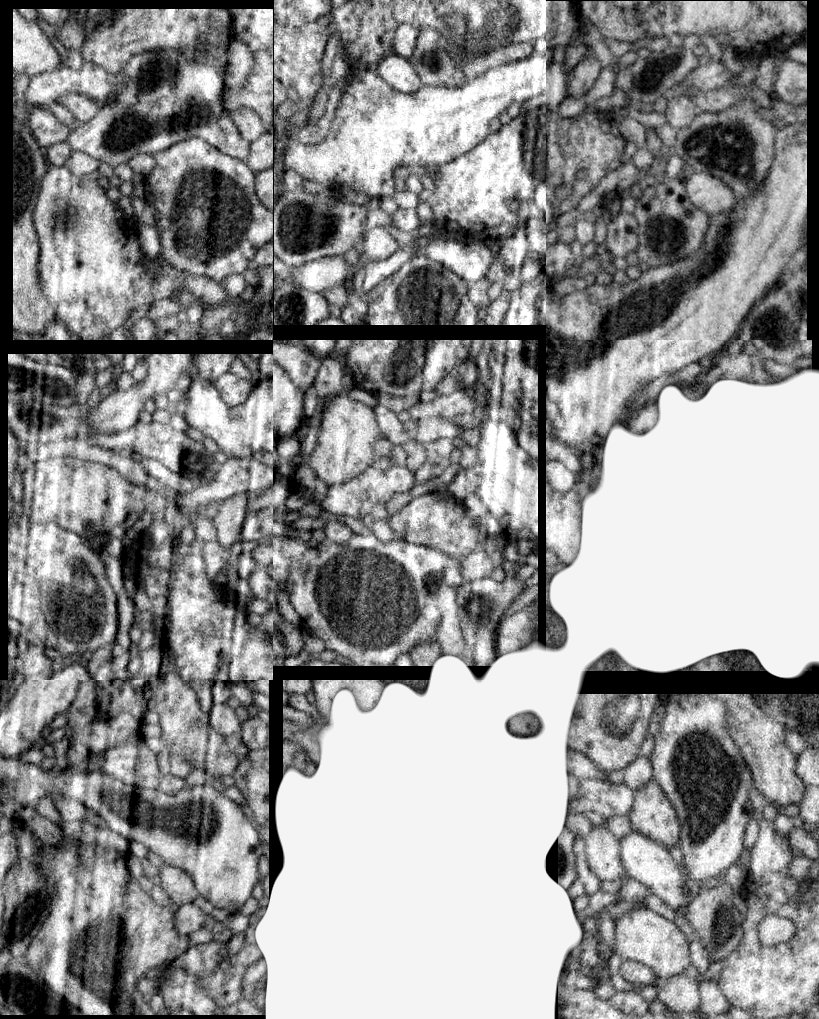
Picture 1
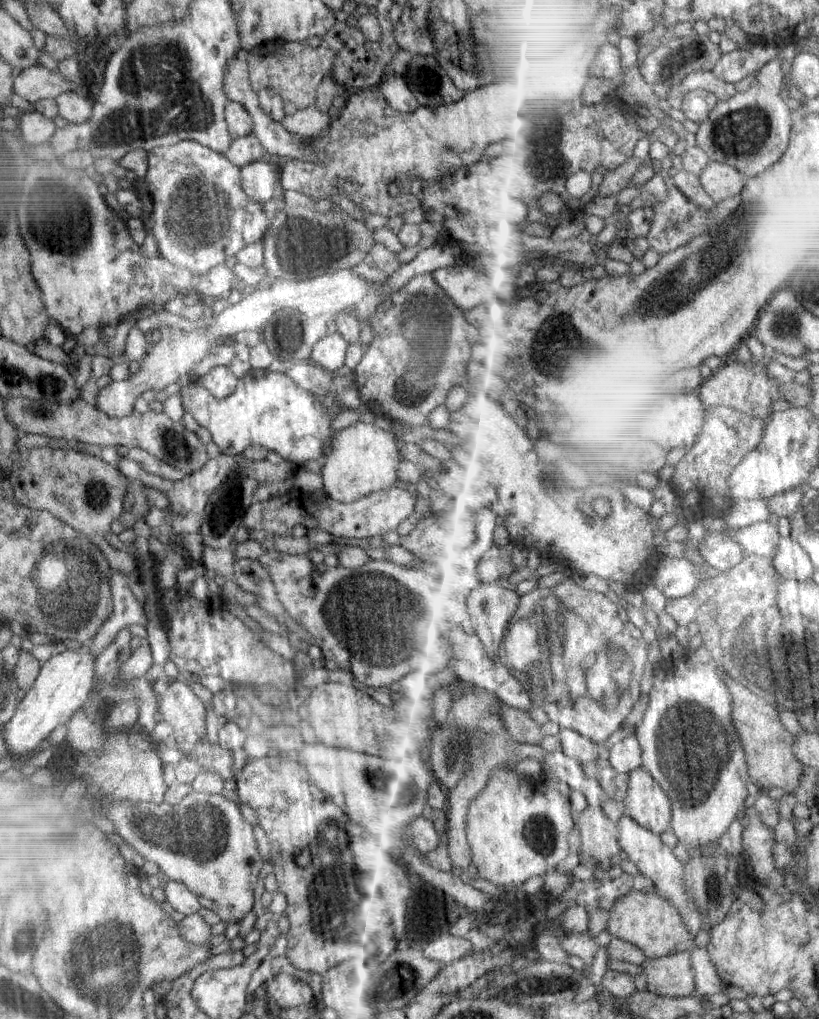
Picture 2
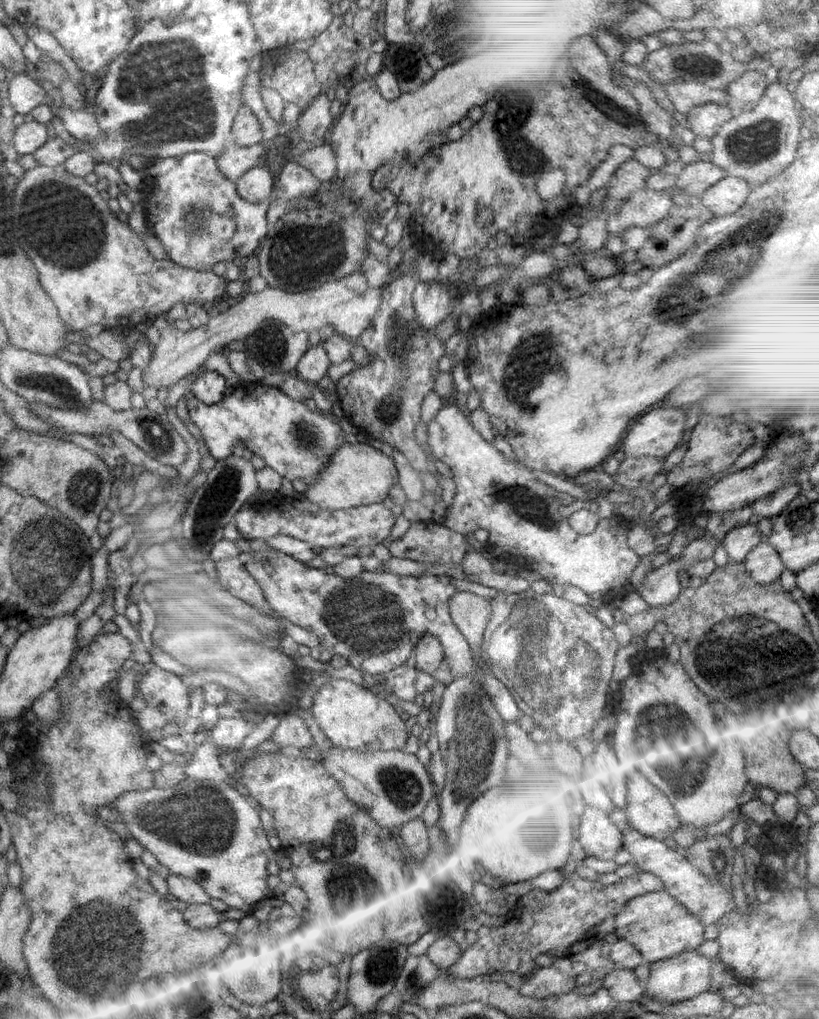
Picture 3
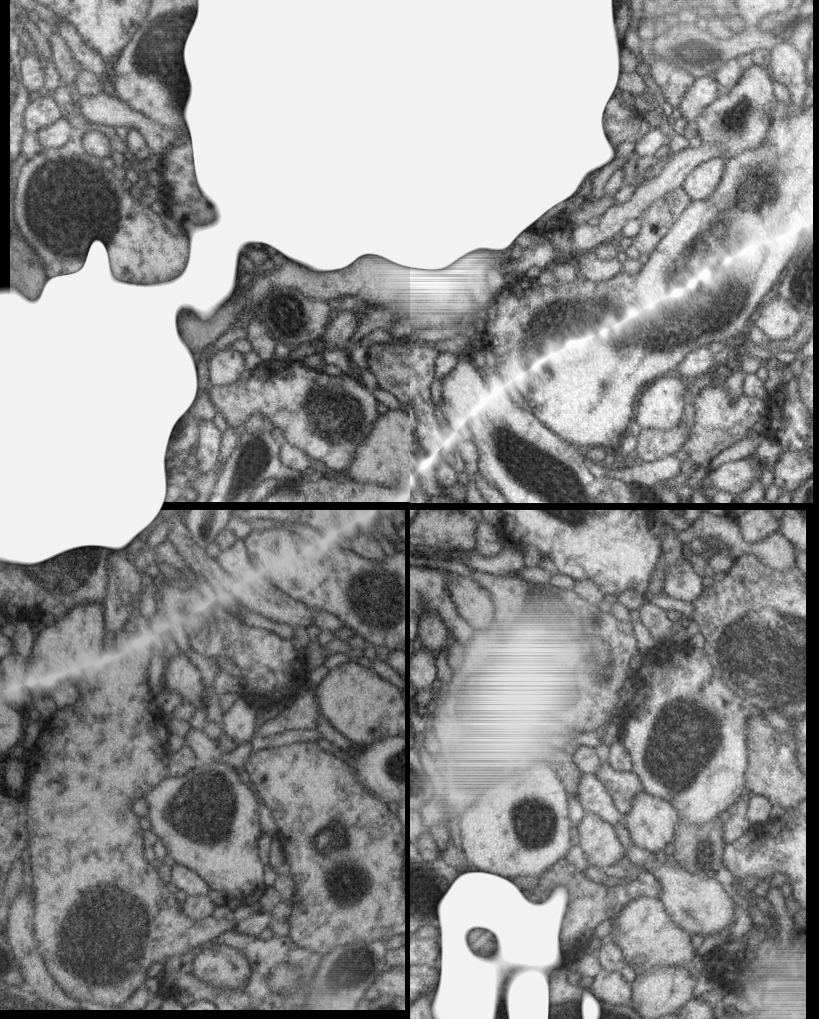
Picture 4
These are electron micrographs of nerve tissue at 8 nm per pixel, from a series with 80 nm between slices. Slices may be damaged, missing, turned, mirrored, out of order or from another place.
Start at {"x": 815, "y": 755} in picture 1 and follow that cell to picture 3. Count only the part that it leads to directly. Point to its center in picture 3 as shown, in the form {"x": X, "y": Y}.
{"x": 806, "y": 748}

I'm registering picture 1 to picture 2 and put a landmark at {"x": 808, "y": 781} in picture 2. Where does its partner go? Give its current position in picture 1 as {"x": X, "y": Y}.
{"x": 818, "y": 803}

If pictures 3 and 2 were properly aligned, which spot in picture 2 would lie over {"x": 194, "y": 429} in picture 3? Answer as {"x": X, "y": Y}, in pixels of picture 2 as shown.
{"x": 204, "y": 426}

